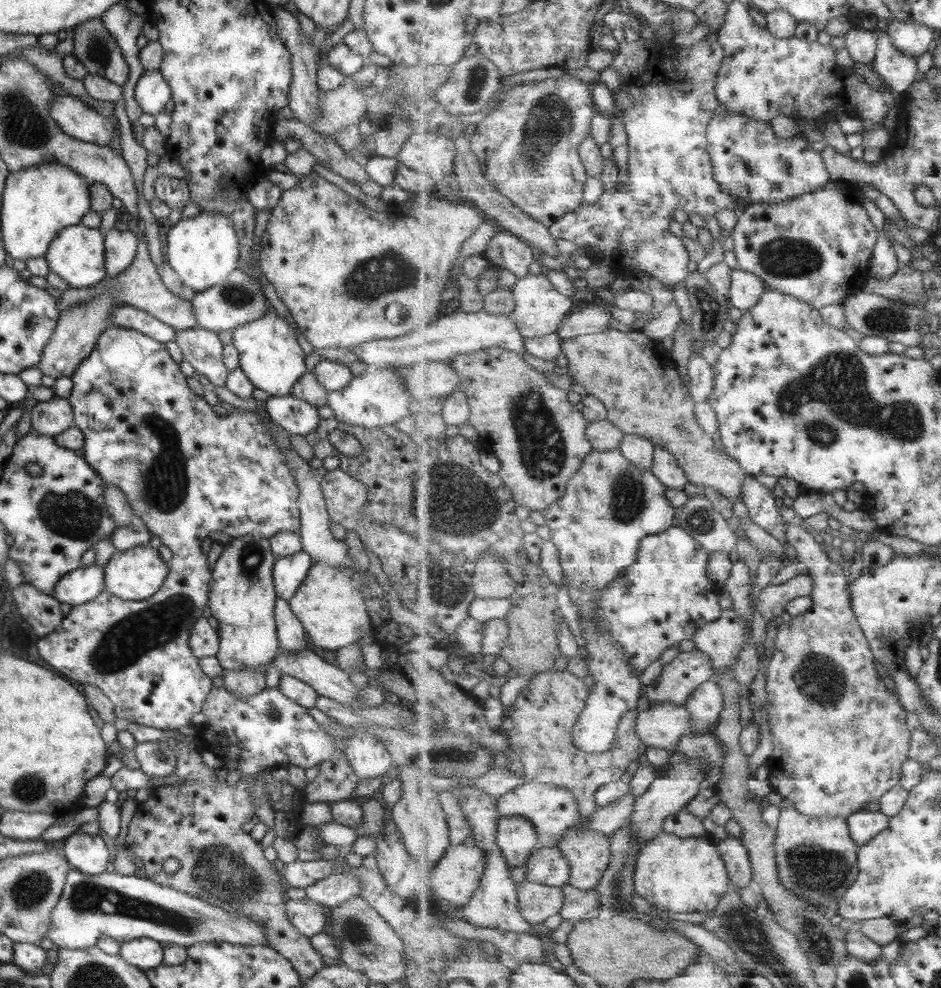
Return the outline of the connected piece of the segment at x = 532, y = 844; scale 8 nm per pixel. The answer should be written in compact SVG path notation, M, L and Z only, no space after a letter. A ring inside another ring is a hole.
M522 816L500 817L496 843L500 846L508 866L523 866L535 849L541 848L541 838L536 826Z

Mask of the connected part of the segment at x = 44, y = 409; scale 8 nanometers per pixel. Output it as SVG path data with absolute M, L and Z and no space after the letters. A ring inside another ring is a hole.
M53 396L49 400L35 402L30 417L30 427L39 434L54 437L73 427L72 410L65 398Z

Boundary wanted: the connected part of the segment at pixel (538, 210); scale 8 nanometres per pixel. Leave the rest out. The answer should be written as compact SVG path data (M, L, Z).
M565 75L560 79L555 80L546 79L538 83L515 84L515 86L507 91L497 91L496 97L501 99L501 101L480 123L477 124L477 131L470 139L471 148L479 159L485 176L495 185L495 188L517 204L517 207L521 208L525 214L550 228L553 224L559 222L565 214L571 213L573 210L579 208L583 202L583 186L585 186L585 180L587 180L588 177L588 170L580 156L581 144L583 144L587 138L593 136L593 116L598 113L596 106L593 104L592 91L587 88L585 82L575 80L573 76Z

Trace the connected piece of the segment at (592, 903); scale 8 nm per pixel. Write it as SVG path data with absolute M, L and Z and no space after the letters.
M570 883L562 886L565 902L560 916L564 920L577 922L584 919L596 919L601 912L600 900L596 889L581 890Z

